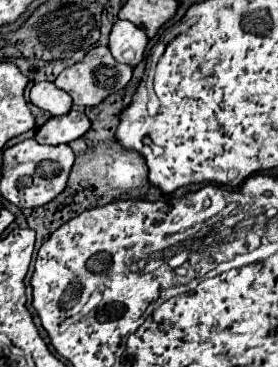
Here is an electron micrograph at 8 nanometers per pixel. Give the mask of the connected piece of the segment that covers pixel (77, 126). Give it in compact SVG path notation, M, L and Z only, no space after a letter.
M71 109L65 115L59 117L49 117L35 133L35 141L39 143L49 143L49 145L59 145L59 143L69 143L81 135L85 135L85 131L89 131L91 123L89 119Z

